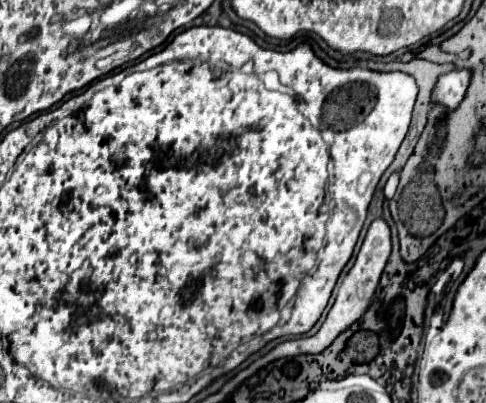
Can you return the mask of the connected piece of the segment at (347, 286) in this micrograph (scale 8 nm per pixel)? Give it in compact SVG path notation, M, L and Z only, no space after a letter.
M378 217L370 223L368 227L368 233L364 237L364 243L360 247L360 253L354 261L354 267L348 271L346 279L342 281L340 285L340 291L336 295L336 301L332 305L332 309L328 311L326 315L326 321L324 325L320 327L320 331L312 337L299 337L290 340L283 340L274 349L269 351L264 356L260 357L260 361L256 361L258 367L264 367L266 363L274 361L274 359L280 359L280 357L294 357L294 355L300 355L300 353L320 353L324 347L328 347L328 343L332 343L332 339L336 339L336 335L340 331L344 331L346 327L350 327L356 319L360 319L360 315L366 311L368 303L372 303L372 295L376 291L376 285L380 281L380 275L384 271L384 265L390 257L392 251L391 231L388 227L388 223Z

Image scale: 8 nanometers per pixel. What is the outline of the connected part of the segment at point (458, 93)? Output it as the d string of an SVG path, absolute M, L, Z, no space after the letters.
M454 69L438 79L432 101L440 101L448 111L452 111L464 97L468 83L470 83L470 71Z

